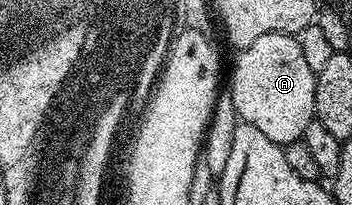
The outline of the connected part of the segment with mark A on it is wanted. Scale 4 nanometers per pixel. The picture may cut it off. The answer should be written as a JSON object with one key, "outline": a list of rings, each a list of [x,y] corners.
{"outline":[[[269,33],[260,35],[256,43],[241,50],[237,54],[238,62],[234,65],[234,78],[228,82],[228,88],[234,100],[237,120],[244,125],[259,129],[263,135],[268,135],[272,143],[283,147],[294,141],[303,140],[306,136],[308,123],[315,120],[314,116],[314,78],[316,74],[300,52],[297,36],[288,33]]]}

